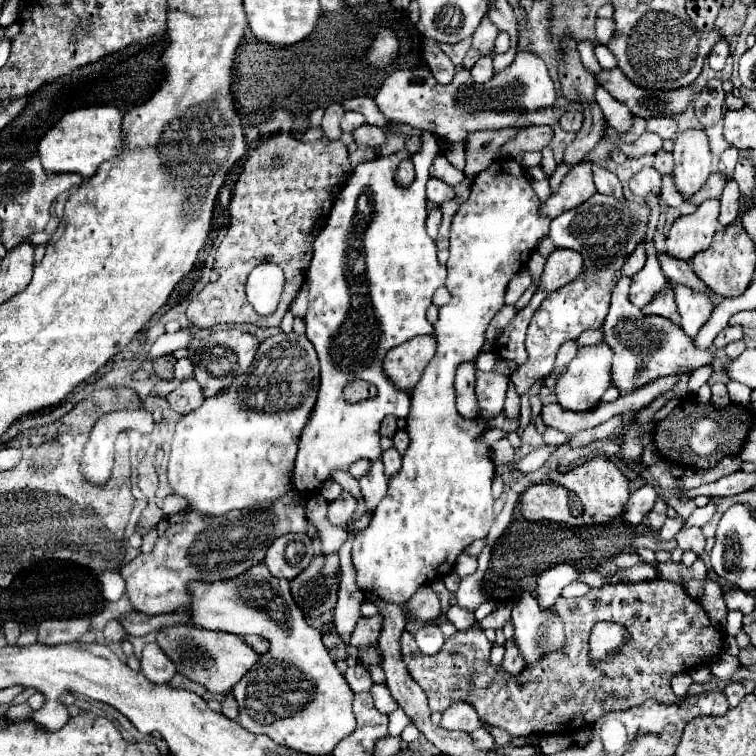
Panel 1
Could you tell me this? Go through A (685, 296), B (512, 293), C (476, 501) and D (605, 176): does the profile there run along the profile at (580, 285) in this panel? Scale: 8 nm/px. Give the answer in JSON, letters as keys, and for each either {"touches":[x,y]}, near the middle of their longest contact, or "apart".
{"A":"apart","B":"apart","C":{"touches":[548,228]},"D":{"touches":[610,194]}}

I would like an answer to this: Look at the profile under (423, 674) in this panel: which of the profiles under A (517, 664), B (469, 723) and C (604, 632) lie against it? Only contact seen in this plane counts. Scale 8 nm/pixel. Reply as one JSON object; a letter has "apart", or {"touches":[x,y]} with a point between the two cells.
{"A":{"touches":[510,673]},"B":{"touches":[469,705]},"C":{"touches":[613,650]}}

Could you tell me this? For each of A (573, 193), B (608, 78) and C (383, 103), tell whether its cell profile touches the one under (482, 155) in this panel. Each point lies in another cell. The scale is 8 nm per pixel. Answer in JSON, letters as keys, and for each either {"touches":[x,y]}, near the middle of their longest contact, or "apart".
{"A":"apart","B":"apart","C":{"touches":[486,129]}}

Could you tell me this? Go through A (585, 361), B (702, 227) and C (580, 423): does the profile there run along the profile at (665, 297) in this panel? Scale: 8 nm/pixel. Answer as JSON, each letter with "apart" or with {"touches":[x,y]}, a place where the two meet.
{"A":"apart","B":"apart","C":"apart"}

